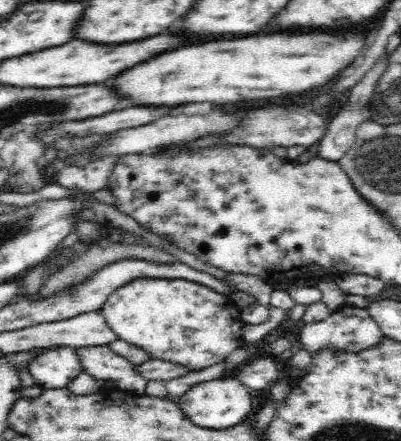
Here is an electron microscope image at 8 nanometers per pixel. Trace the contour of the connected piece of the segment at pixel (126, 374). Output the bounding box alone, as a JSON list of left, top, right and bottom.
[76,346,148,397]

